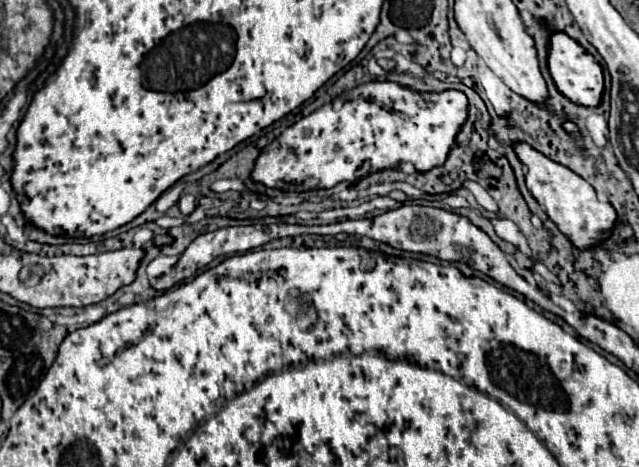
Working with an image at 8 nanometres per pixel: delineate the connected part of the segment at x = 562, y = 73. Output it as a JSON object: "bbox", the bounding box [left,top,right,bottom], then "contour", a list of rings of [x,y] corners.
{"bbox":[550,32,604,106],"contour":[[[564,32],[550,34],[550,74],[554,78],[556,88],[572,102],[582,106],[598,106],[604,90],[604,76],[600,64],[594,60],[590,52],[586,52],[574,38],[566,36]]]}

